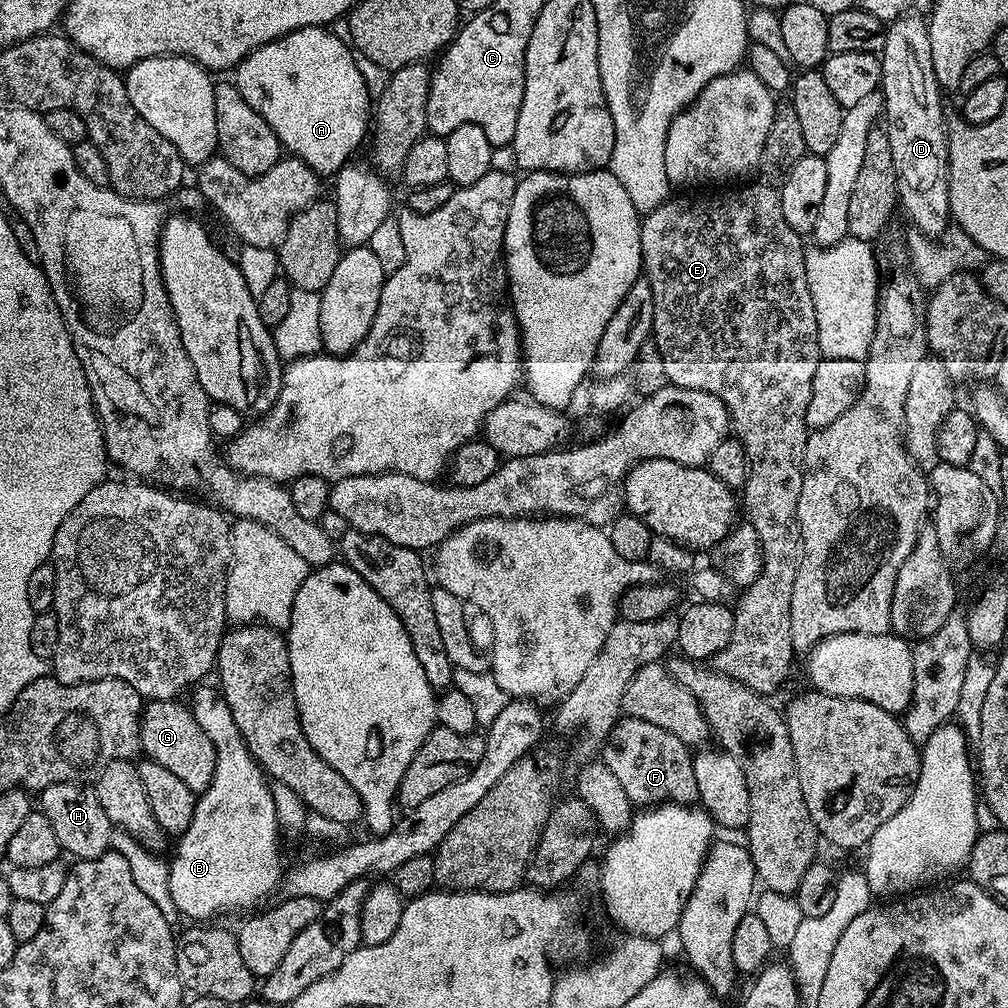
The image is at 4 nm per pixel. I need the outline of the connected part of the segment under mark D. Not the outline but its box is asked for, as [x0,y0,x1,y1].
[878,14,952,238]

